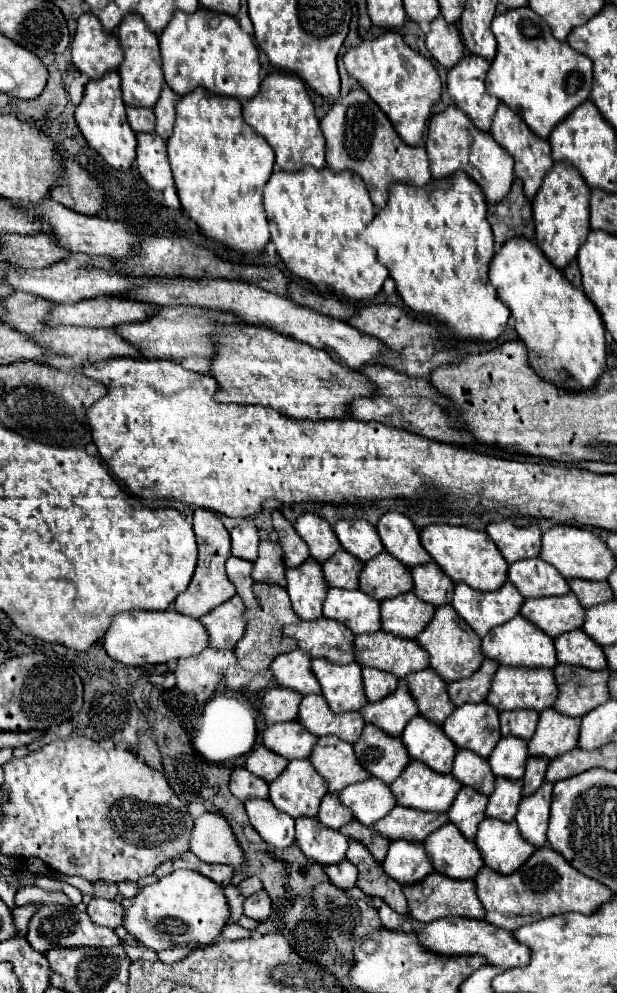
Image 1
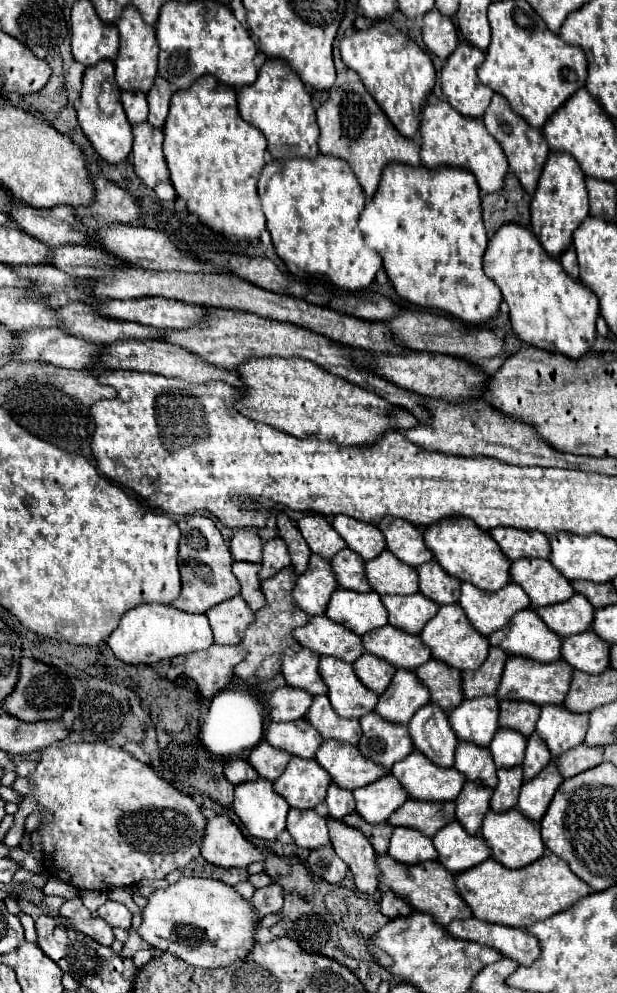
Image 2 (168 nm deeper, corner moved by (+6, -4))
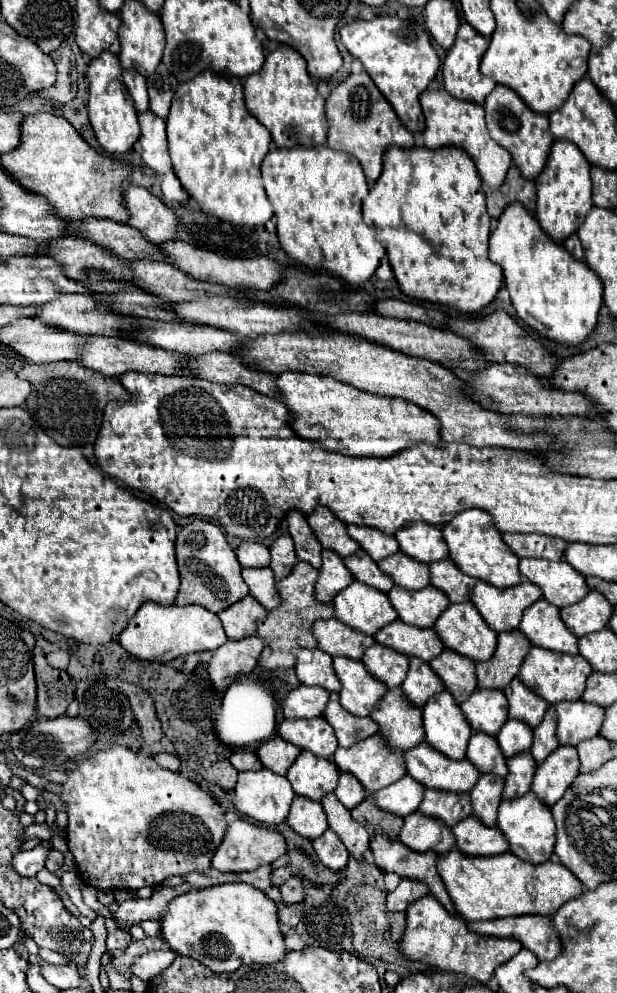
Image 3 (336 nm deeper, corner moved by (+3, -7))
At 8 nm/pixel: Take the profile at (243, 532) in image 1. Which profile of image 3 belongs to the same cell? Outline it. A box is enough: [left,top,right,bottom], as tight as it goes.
[236,541,270,567]

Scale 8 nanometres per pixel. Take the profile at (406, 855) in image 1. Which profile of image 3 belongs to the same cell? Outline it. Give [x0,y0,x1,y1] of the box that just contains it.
[398,813,454,855]

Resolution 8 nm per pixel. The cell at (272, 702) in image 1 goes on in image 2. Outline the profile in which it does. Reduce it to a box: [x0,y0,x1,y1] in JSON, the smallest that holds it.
[269,686,313,722]

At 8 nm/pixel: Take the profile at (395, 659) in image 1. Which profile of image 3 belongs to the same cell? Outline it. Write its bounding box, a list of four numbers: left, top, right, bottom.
[374,619,444,661]

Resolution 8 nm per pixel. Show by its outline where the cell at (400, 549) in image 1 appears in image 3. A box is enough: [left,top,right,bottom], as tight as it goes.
[394,521,448,563]

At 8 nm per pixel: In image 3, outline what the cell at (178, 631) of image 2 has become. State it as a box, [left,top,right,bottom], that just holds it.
[118,603,226,663]

